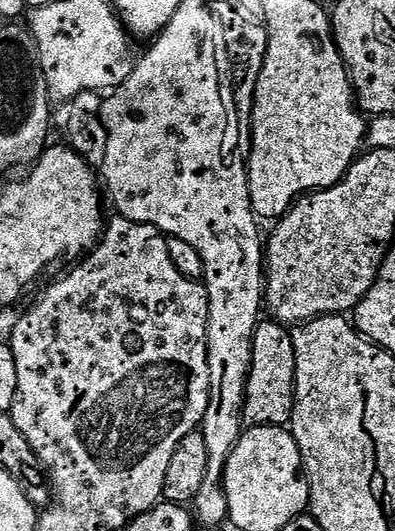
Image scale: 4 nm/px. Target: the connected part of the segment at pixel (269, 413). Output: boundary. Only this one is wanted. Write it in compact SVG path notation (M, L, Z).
M267 318L256 328L251 343L251 369L247 375L247 393L243 398L243 418L255 426L283 426L290 421L294 405L295 360L291 333L282 323Z

